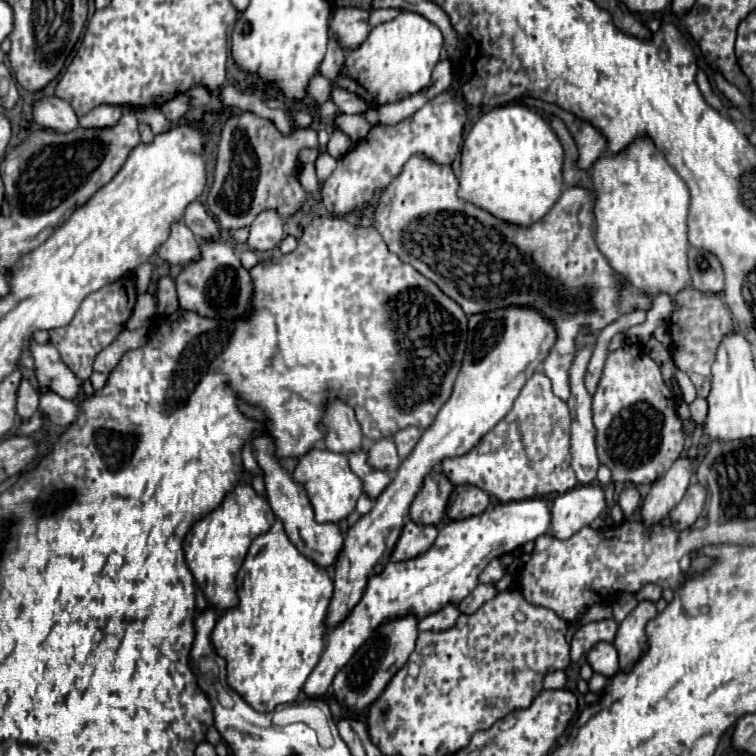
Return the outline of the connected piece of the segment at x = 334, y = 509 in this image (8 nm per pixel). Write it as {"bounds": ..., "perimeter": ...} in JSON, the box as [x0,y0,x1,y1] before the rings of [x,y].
{"bounds":[292,450,362,522],"perimeter":[[[310,450],[310,452],[306,452],[300,458],[292,478],[296,482],[304,484],[318,522],[340,522],[340,520],[348,518],[354,512],[356,502],[362,494],[362,480],[350,470],[348,458],[344,454],[336,454],[336,452],[330,452],[330,450]]]}

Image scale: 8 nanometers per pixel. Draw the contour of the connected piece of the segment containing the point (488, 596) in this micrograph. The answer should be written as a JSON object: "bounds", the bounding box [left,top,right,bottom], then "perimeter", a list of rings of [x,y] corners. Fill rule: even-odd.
{"bounds":[458,584,498,612],"perimeter":[[[478,584],[460,604],[458,604],[458,608],[460,608],[460,612],[476,612],[484,602],[488,602],[488,600],[492,600],[494,596],[498,594],[498,590],[496,590],[496,586],[494,584]]]}

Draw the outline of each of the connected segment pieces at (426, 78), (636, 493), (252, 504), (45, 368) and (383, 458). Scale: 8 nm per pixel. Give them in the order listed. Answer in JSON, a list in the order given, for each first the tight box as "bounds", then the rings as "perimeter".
[{"bounds":[306,12,444,106],"perimeter":[[[402,12],[394,20],[372,28],[368,38],[358,48],[346,54],[346,64],[334,80],[328,80],[318,72],[312,76],[306,92],[318,104],[324,104],[330,100],[332,86],[360,94],[360,98],[364,98],[370,106],[398,102],[410,94],[424,90],[430,84],[430,74],[436,62],[440,60],[442,44],[444,44],[444,38],[436,24],[426,20],[422,14]]]},{"bounds":[618,486,642,518],"perimeter":[[[636,486],[632,488],[624,488],[620,494],[618,494],[618,504],[622,508],[622,514],[624,518],[632,518],[632,514],[640,508],[640,502],[642,502],[642,494]]]},{"bounds":[184,482,276,610],"perimeter":[[[240,482],[226,494],[226,498],[220,502],[218,508],[214,508],[210,514],[192,524],[192,528],[184,538],[184,554],[194,574],[194,580],[202,588],[210,606],[226,610],[238,604],[236,584],[234,584],[236,572],[240,570],[252,540],[258,534],[268,532],[274,520],[276,516],[268,500],[260,496],[250,484]]]},{"bounds":[30,338,86,400],"perimeter":[[[30,338],[30,350],[34,354],[34,376],[38,380],[40,394],[54,392],[66,400],[80,400],[82,386],[86,380],[80,380],[60,358],[58,350],[52,344],[36,344]]]},{"bounds":[368,438,400,474],"perimeter":[[[390,438],[378,440],[368,450],[368,462],[378,470],[394,474],[396,468],[400,466],[400,456],[396,452],[396,444]]]}]

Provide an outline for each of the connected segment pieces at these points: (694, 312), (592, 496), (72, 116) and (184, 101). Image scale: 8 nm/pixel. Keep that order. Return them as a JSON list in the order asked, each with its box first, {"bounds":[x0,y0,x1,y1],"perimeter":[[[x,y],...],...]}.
[{"bounds":[670,288,734,398],"perimeter":[[[686,288],[676,296],[676,310],[670,320],[670,334],[672,334],[672,358],[676,366],[686,372],[696,386],[698,396],[706,398],[710,392],[710,366],[716,356],[716,348],[724,336],[724,332],[730,332],[734,328],[734,320],[730,316],[730,310],[722,304],[722,300],[716,294],[704,294],[696,288]]]},{"bounds":[548,486,608,540],"perimeter":[[[576,486],[550,502],[552,520],[548,536],[568,540],[580,528],[588,526],[604,510],[608,510],[608,504],[600,486]]]},{"bounds":[34,96,80,134],"perimeter":[[[56,96],[44,98],[34,106],[34,120],[40,126],[50,128],[50,130],[60,132],[60,134],[66,134],[66,132],[80,128],[74,108],[66,100],[60,100]]]},{"bounds":[166,94,188,122],"perimeter":[[[184,94],[172,98],[172,100],[166,104],[166,118],[168,118],[170,122],[180,120],[186,112],[188,112],[188,98],[186,98]]]}]

